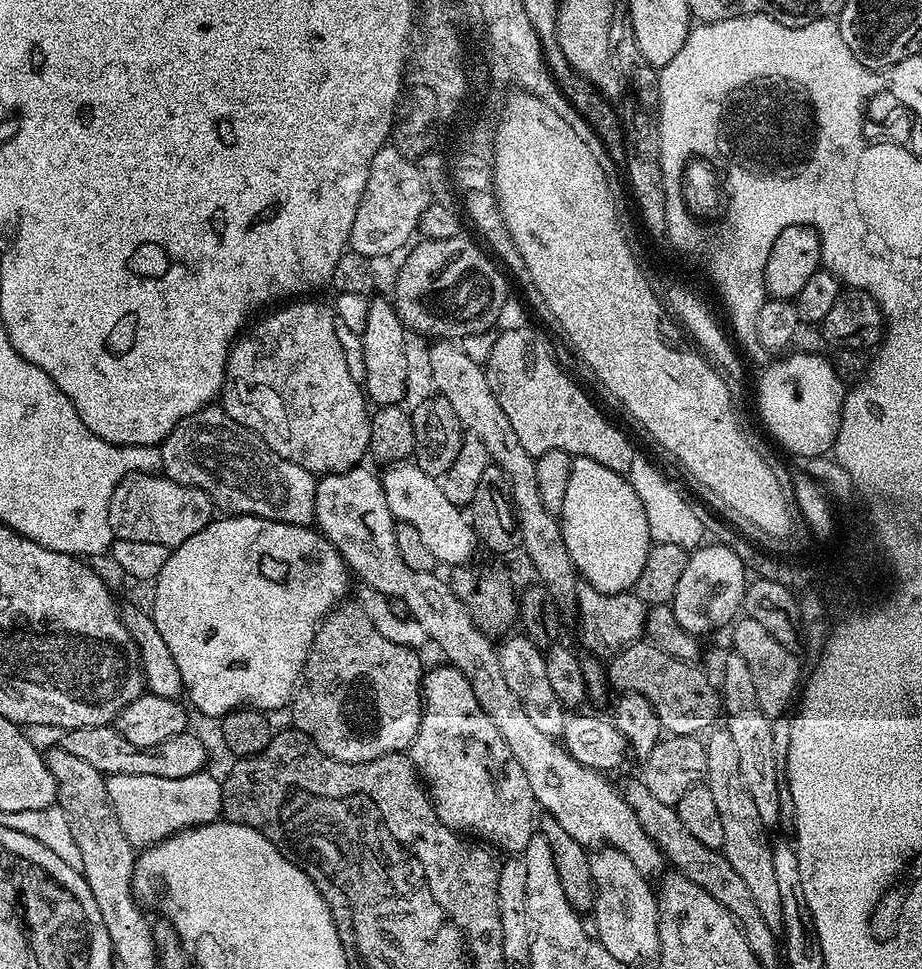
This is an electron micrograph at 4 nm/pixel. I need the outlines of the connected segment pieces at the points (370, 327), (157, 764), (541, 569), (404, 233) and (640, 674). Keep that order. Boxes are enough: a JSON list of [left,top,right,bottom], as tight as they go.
[[362,299,409,405],[62,726,205,778],[428,342,578,610],[348,152,424,258],[606,642,722,736]]

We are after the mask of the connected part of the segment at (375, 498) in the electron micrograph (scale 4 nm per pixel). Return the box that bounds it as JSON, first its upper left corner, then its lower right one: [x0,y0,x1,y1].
[315,467,666,877]

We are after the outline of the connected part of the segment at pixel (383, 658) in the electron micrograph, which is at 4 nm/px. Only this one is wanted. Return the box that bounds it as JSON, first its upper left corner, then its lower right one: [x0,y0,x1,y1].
[290,607,426,764]

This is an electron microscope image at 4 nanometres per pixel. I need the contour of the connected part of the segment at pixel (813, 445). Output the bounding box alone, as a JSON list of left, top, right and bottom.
[756,350,846,458]

